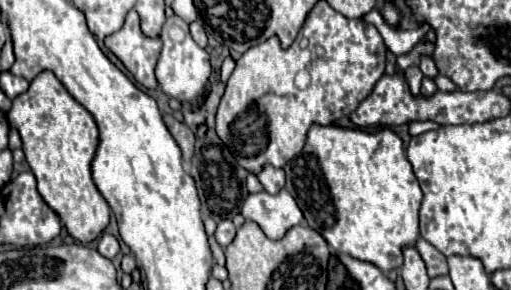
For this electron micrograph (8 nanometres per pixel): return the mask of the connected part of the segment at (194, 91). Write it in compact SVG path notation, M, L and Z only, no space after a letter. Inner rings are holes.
M171 16L165 20L163 30L161 30L161 42L163 42L163 50L161 50L155 74L157 74L157 80L163 88L163 92L181 102L193 100L195 96L199 96L203 92L203 88L211 76L209 54L193 42L193 38L189 36L189 24L183 22L179 16Z

